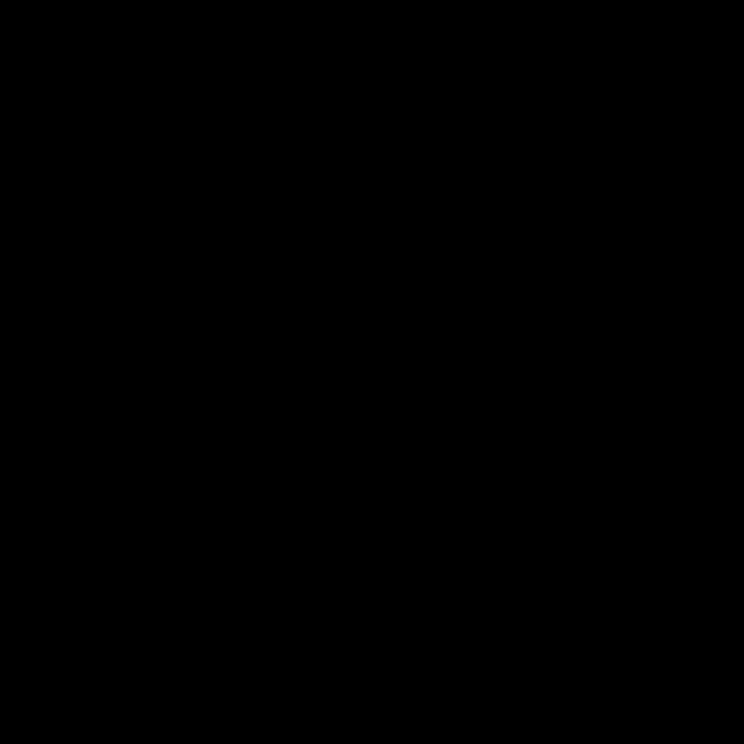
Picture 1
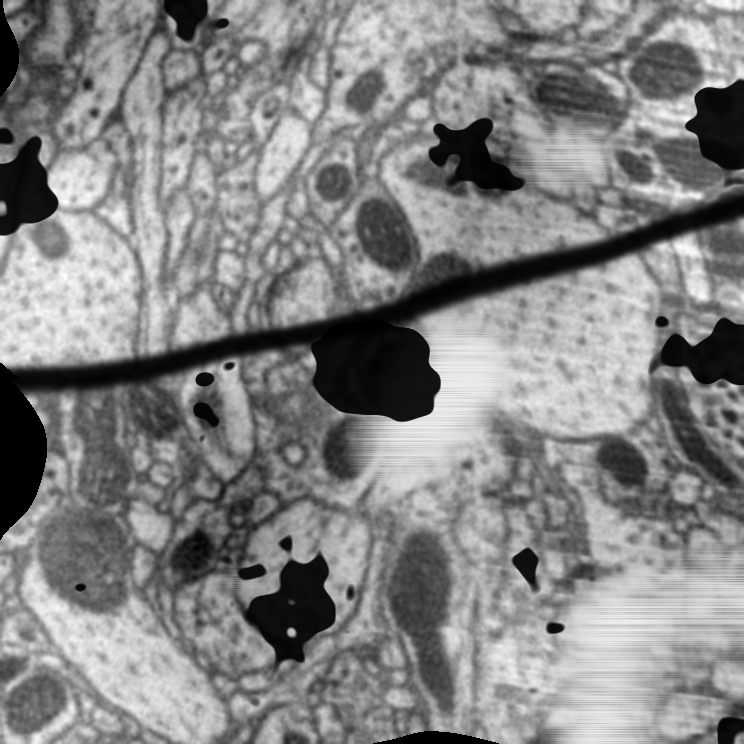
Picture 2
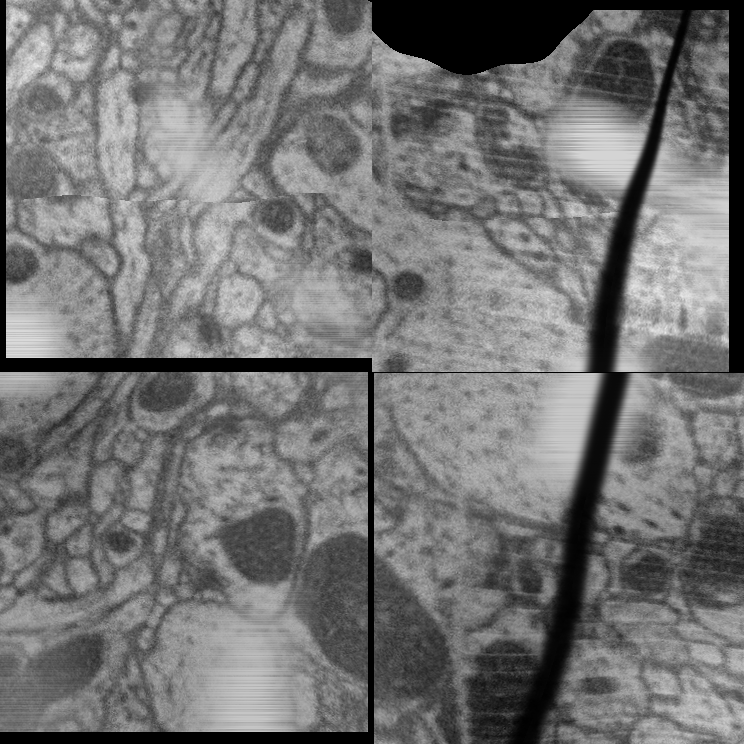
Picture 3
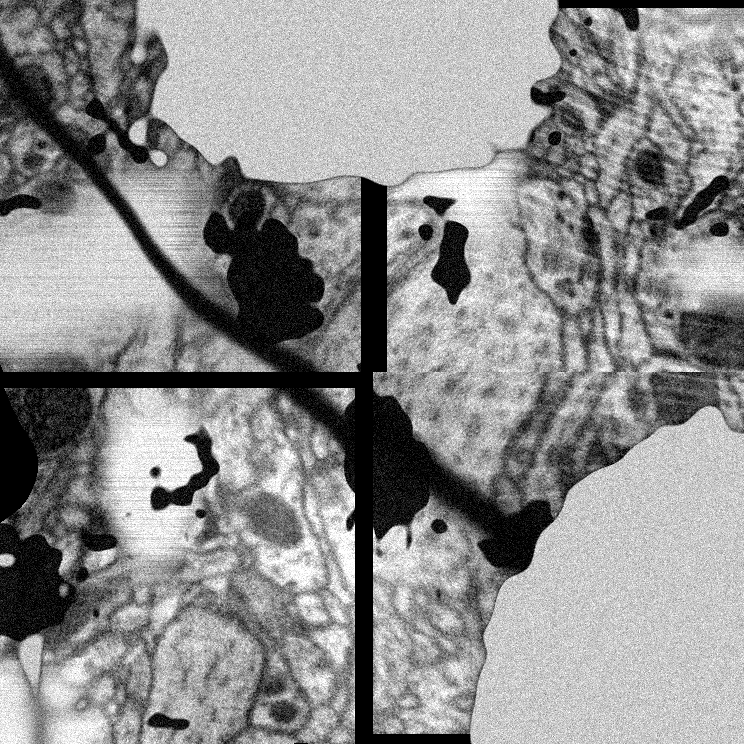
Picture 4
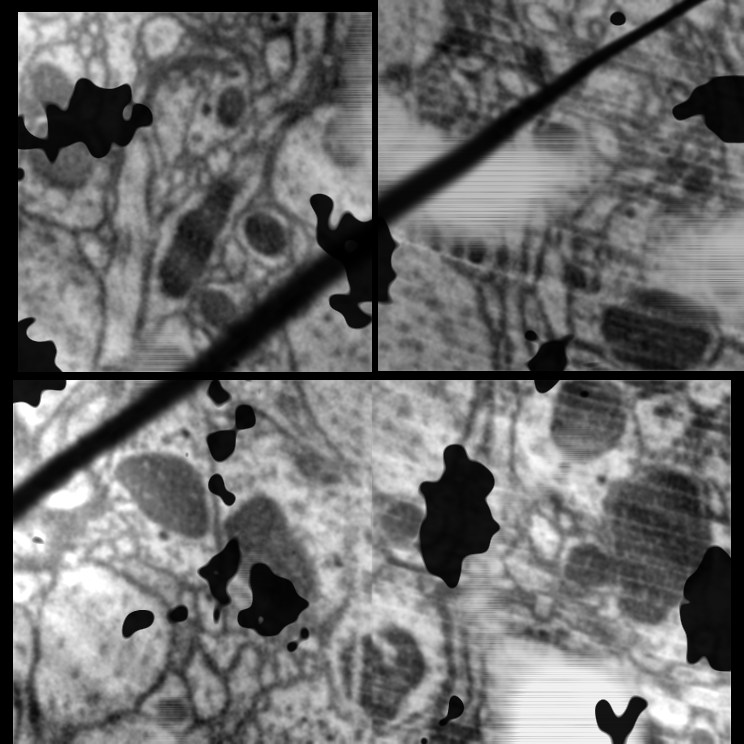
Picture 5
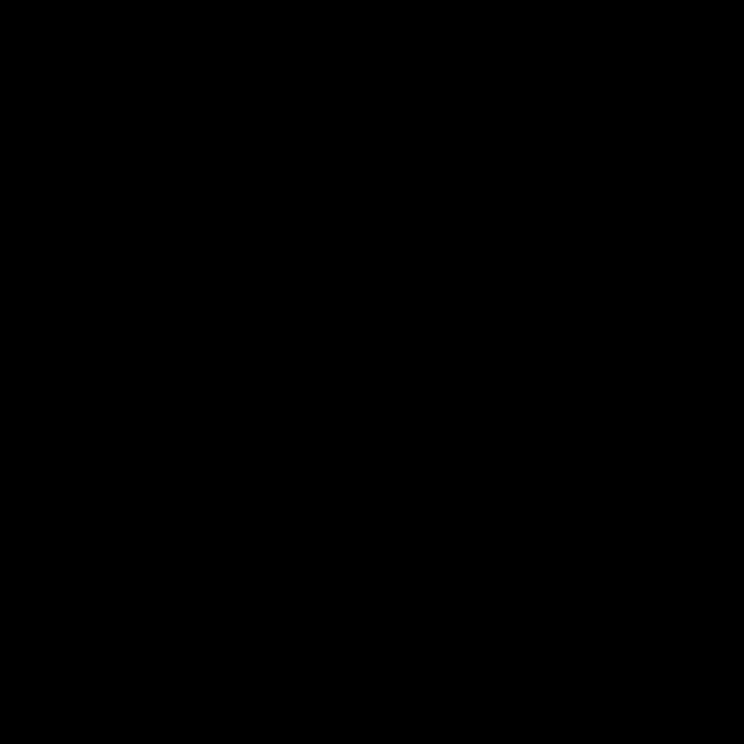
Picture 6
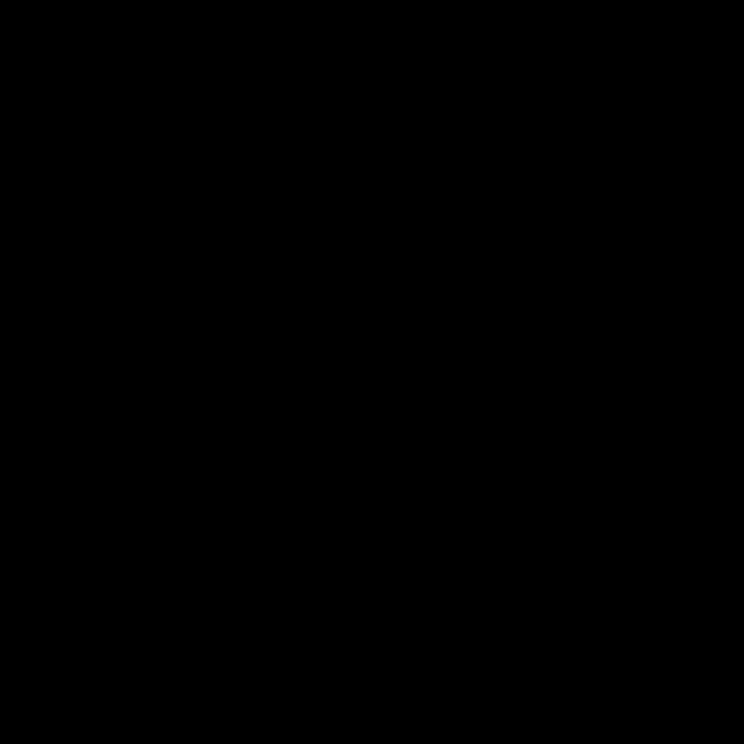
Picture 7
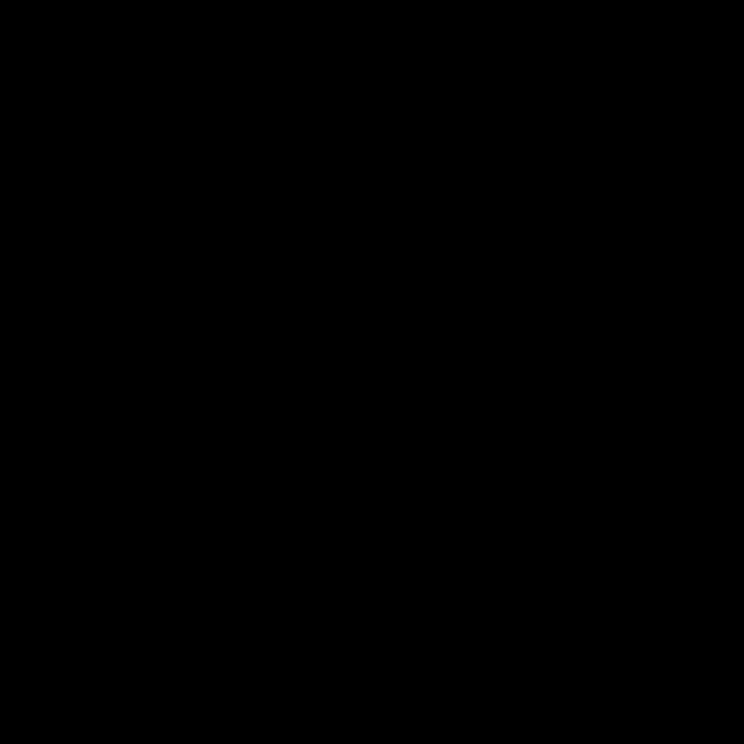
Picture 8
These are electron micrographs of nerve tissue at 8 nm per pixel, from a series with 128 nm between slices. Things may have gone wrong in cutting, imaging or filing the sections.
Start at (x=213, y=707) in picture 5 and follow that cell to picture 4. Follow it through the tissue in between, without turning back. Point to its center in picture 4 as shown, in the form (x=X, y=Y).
(x=314, y=674)

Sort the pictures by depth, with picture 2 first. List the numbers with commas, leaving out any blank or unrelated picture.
2, 3, 5, 4

